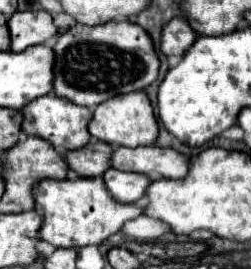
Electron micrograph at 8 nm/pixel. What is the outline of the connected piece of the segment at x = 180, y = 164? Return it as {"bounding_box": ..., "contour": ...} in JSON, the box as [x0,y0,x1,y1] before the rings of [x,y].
{"bounding_box":[112,146,190,180],"contour":[[[140,146],[140,148],[116,148],[112,156],[116,170],[140,172],[150,178],[174,178],[180,180],[188,172],[190,160],[172,148]]]}

